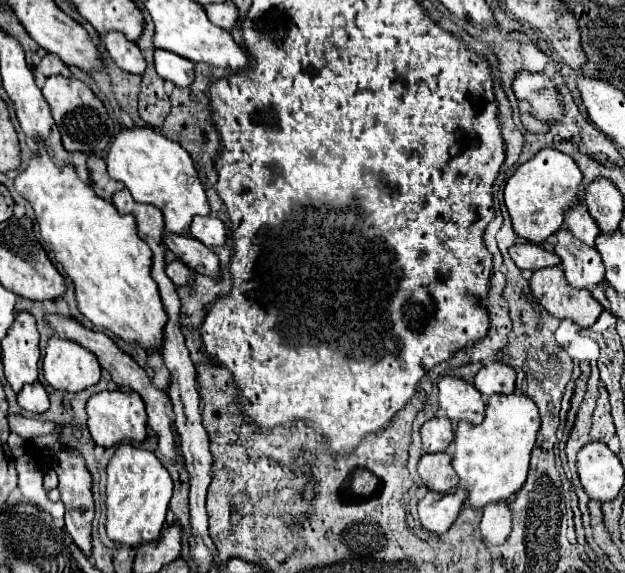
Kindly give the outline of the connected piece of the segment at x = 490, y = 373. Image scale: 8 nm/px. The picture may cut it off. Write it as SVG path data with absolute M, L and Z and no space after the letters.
M486 364L476 376L474 376L474 386L482 394L482 400L488 402L492 394L510 394L514 392L514 380L516 372L510 366L504 364Z

